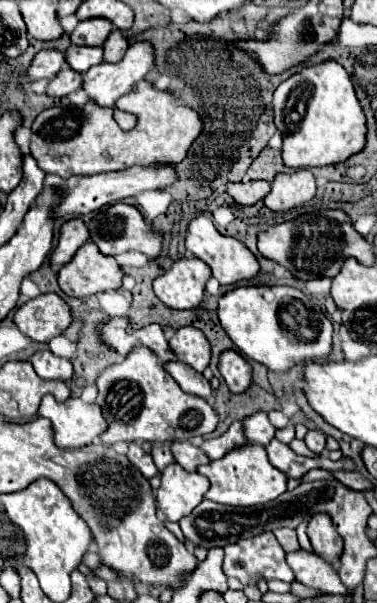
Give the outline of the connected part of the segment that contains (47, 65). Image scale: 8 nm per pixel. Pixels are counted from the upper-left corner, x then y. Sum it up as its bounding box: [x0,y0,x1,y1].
[28,48,66,80]

